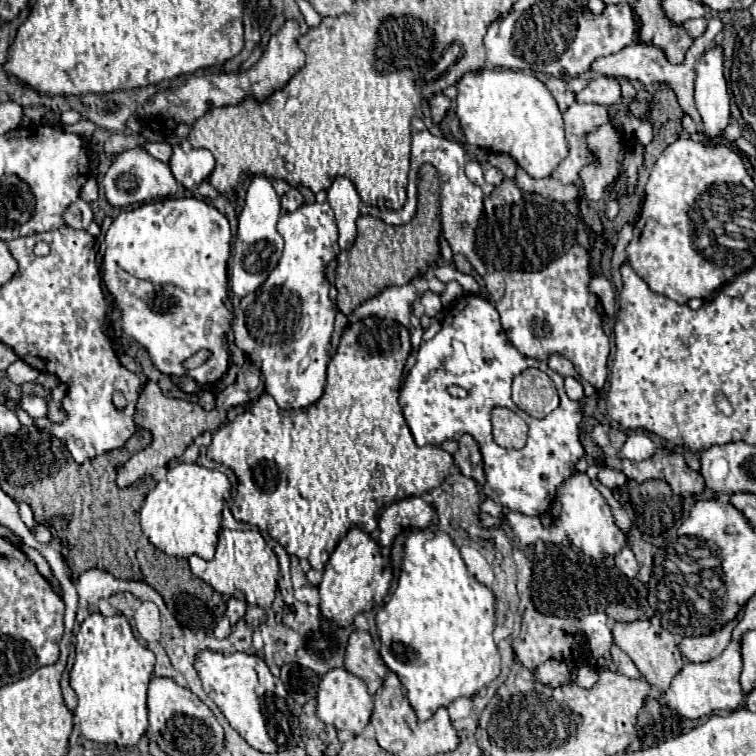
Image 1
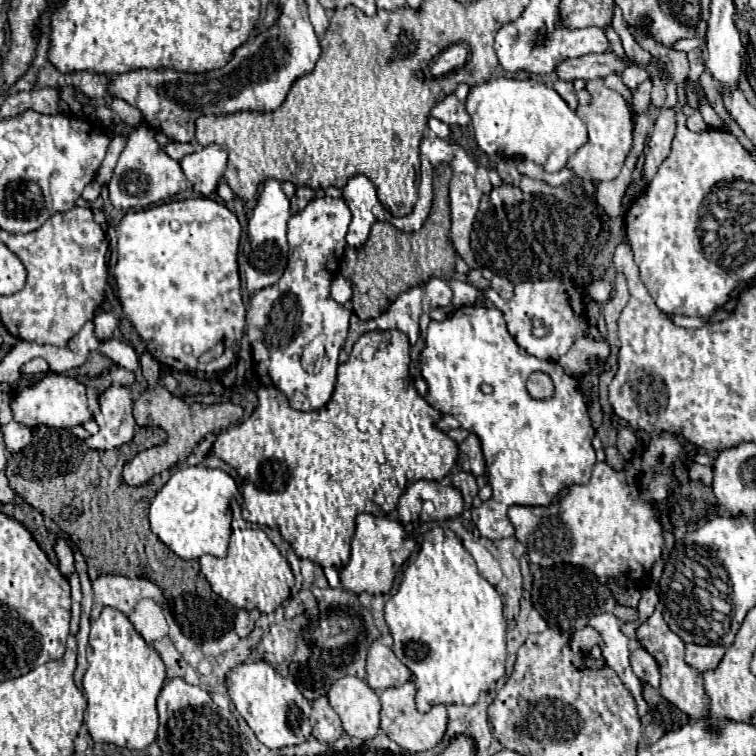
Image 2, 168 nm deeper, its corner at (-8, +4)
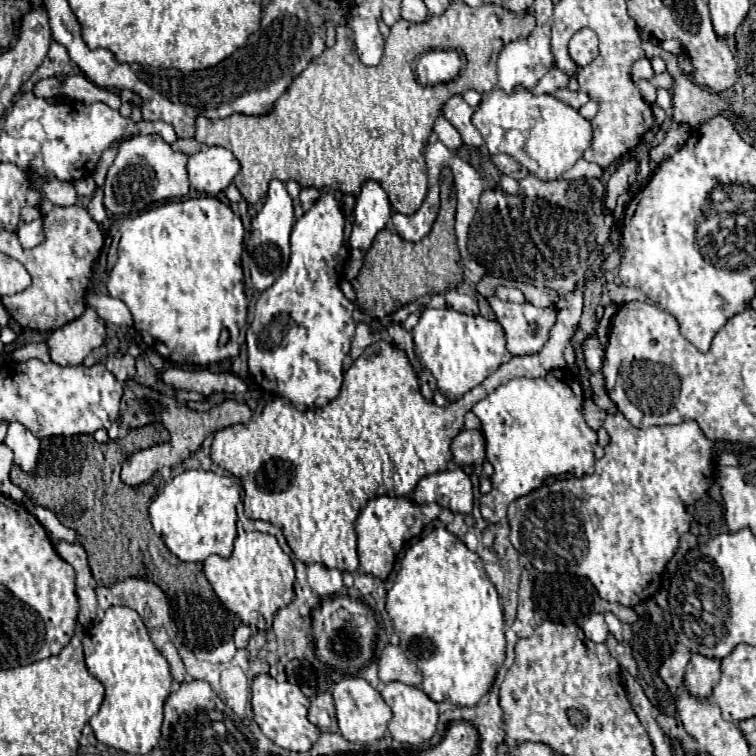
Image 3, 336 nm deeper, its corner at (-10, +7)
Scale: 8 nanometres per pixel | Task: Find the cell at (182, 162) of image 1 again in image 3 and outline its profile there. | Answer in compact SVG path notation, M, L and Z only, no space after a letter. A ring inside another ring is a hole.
M202 147L200 153L190 155L188 159L188 177L190 185L208 195L224 191L232 179L238 175L238 159L224 147Z

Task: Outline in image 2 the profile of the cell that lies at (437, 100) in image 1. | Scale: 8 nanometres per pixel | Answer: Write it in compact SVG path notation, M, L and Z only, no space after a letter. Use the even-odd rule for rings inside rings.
M448 94L440 104L436 104L436 106L432 108L430 114L432 114L434 118L442 120L442 122L448 124L448 126L454 126L454 124L458 124L458 126L468 126L468 122L470 122L470 116L468 116L464 104L462 104L454 94Z

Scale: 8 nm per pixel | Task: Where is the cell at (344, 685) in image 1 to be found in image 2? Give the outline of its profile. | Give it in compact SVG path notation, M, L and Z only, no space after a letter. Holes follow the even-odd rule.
M356 676L338 678L328 690L328 700L340 716L346 734L360 740L376 736L380 728L380 700L364 680Z

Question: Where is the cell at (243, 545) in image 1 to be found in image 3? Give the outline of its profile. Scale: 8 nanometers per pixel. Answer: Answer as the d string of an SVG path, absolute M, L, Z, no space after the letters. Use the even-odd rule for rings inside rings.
M242 533L234 541L234 551L228 559L222 557L208 557L204 567L206 579L210 581L214 593L218 599L236 615L242 619L242 623L256 625L258 631L268 631L268 625L272 623L272 617L278 609L286 607L290 601L294 601L295 569L292 567L290 557L280 549L274 535L268 533ZM244 591L256 591L256 593L244 593ZM266 591L266 593L258 593ZM244 615L256 615L260 621L244 621L254 617Z

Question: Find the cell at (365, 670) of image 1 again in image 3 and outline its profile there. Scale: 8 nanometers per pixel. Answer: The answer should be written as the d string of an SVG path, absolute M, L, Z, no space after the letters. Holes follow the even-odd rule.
M388 645L378 661L378 675L382 683L390 683L390 681L400 681L404 685L412 685L418 687L422 683L422 673L420 669L404 655L404 651L400 647L392 647Z

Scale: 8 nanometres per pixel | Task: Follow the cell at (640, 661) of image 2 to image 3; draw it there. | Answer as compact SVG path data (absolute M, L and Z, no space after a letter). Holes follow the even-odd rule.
M672 653L660 667L658 675L662 677L662 681L676 691L682 683L684 683L684 673L686 673L686 665L690 661L690 653Z

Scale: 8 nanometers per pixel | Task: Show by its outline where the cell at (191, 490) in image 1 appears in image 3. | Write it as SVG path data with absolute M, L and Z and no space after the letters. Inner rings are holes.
M192 469L176 475L150 505L150 523L180 561L206 561L208 555L230 557L236 539L236 503L240 483L234 477Z

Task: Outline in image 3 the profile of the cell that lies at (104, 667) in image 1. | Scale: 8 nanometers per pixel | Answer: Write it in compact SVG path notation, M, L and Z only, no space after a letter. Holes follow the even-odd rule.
M110 607L82 643L88 671L106 689L100 711L90 719L96 739L126 753L150 753L160 741L162 707L170 695L172 677L168 661L150 641L144 621L128 607Z

